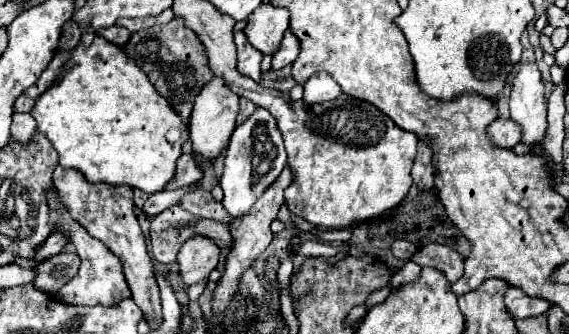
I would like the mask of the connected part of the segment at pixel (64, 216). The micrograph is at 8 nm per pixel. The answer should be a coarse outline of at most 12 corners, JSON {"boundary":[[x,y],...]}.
{"boundary":[[49,194],[51,218],[81,268],[55,298],[113,306],[131,298],[121,260]]}

